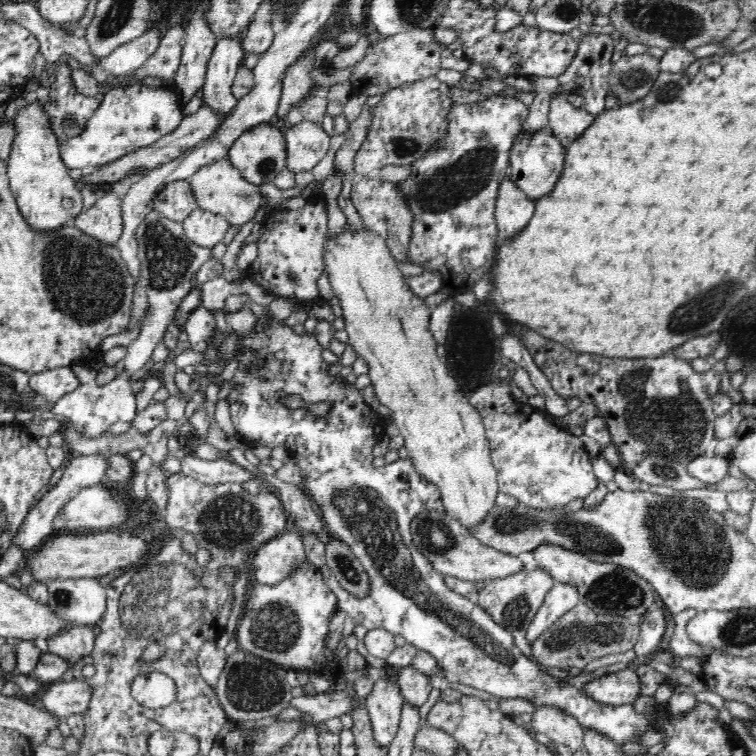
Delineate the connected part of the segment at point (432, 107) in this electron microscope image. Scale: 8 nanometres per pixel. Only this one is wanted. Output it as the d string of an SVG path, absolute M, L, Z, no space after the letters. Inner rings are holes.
M434 76L416 82L408 82L385 92L381 100L371 108L370 129L360 148L355 152L353 172L362 174L364 179L372 179L384 166L390 166L391 164L394 166L410 166L414 161L421 159L429 151L429 148L437 143L437 140L445 137L452 103L448 95L448 89L446 83L441 82Z

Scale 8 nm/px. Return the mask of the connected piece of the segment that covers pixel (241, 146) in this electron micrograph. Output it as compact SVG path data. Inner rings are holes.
M263 122L253 126L232 144L227 158L248 182L256 186L272 182L274 177L286 167L286 139L283 125Z

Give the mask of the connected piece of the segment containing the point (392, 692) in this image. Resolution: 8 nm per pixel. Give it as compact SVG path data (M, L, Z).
M381 677L373 685L366 699L373 736L380 747L388 748L396 738L405 700L394 677Z

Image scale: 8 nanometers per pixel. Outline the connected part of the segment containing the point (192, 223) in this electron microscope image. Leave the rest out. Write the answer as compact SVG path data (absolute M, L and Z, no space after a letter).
M196 207L184 220L185 236L201 248L214 248L223 243L228 221L219 214Z

